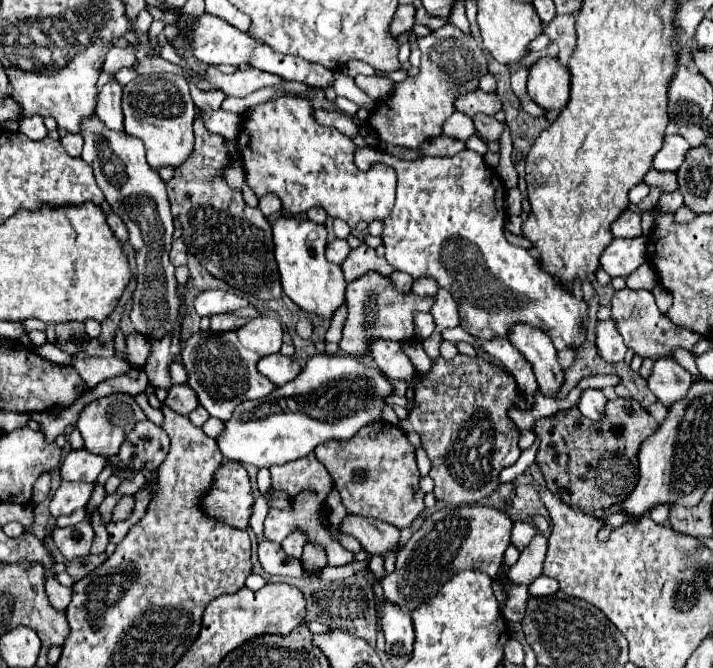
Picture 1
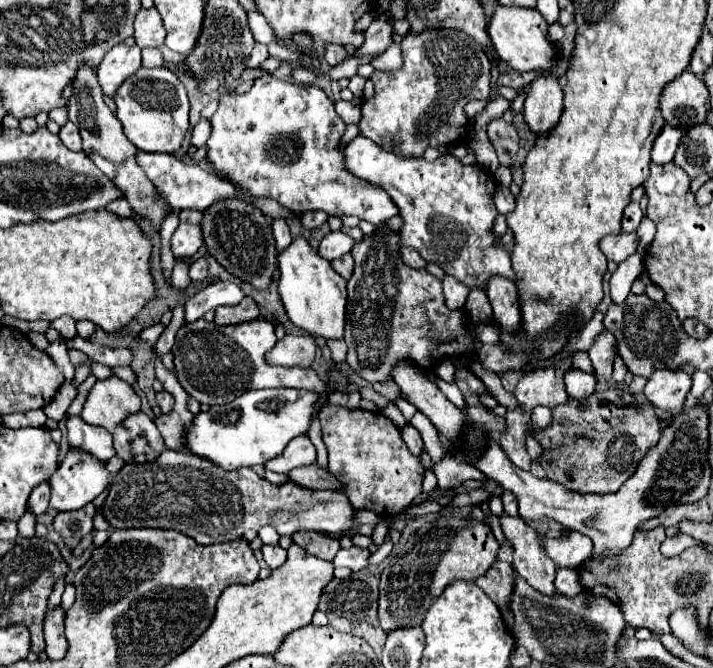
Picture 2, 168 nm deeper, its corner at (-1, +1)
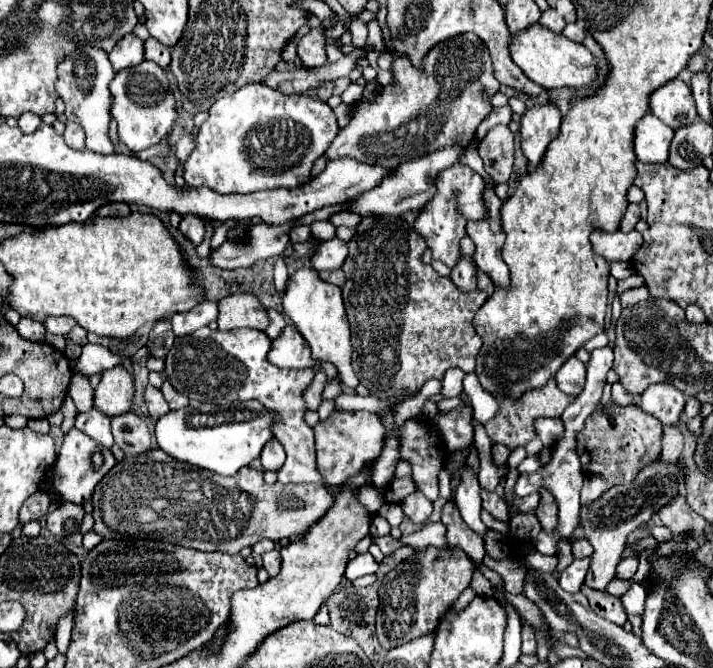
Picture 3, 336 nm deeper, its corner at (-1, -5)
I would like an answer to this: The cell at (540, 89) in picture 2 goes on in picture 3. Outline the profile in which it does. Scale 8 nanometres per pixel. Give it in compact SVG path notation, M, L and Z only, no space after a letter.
M555 104L531 106L521 116L521 150L529 166L537 166L551 140L557 138L561 126L561 112Z

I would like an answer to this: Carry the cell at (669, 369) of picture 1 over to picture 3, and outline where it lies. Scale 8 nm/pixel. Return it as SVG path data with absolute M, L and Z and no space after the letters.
M665 382L649 386L645 394L641 394L641 410L655 416L661 424L677 424L685 406L685 396Z

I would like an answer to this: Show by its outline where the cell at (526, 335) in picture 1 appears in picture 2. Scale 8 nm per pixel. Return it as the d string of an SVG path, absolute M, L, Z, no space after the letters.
M495 276L487 286L487 296L493 306L493 318L499 326L509 332L517 334L521 330L521 302L515 282Z

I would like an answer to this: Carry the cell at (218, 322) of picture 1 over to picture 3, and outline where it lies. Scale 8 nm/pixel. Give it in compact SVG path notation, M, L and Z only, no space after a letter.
M233 294L219 302L219 330L233 330L233 328L255 328L265 330L269 326L267 310L261 306L257 296L253 294Z

